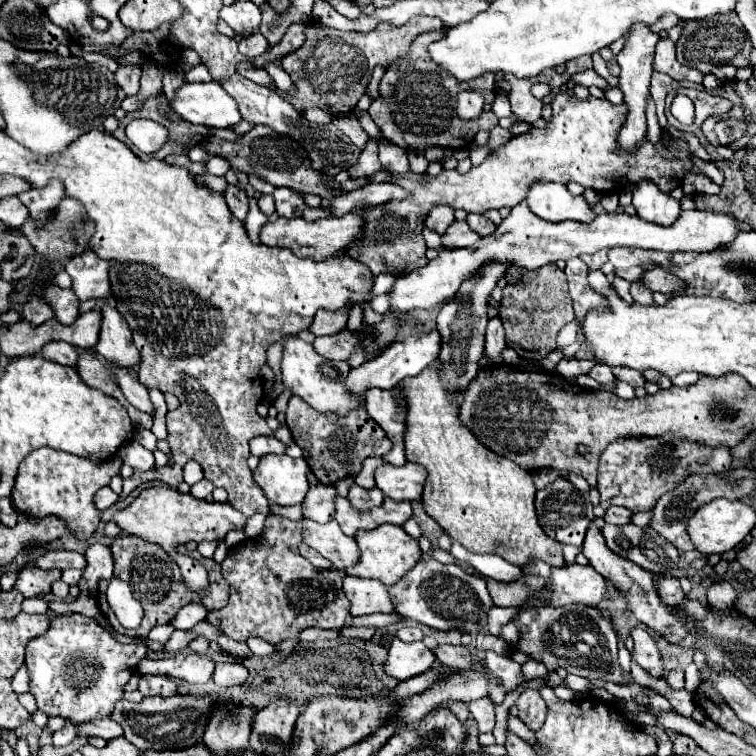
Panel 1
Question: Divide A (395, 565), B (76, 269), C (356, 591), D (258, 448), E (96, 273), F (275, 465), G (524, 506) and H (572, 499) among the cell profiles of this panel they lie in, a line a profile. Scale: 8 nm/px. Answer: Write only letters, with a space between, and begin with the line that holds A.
A
B E
C
D
F
G
H

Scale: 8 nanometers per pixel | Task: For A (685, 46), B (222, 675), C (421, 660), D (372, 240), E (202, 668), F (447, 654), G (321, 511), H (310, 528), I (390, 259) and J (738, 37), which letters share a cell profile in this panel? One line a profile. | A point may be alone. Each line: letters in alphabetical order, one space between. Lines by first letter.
A J
B
C
D I
E
F
G
H

